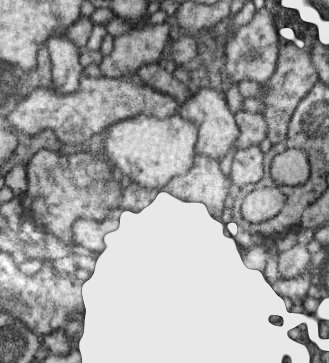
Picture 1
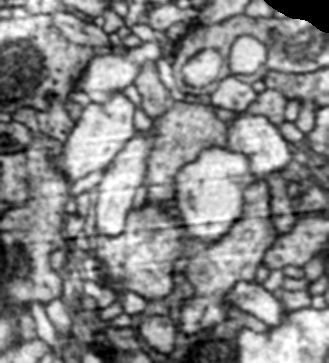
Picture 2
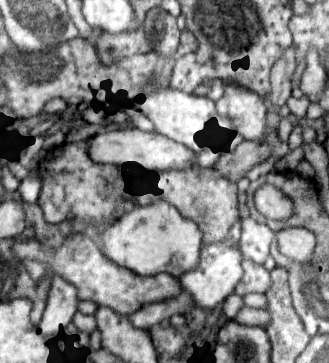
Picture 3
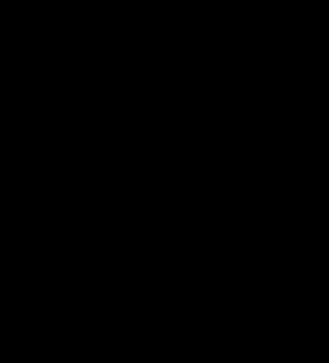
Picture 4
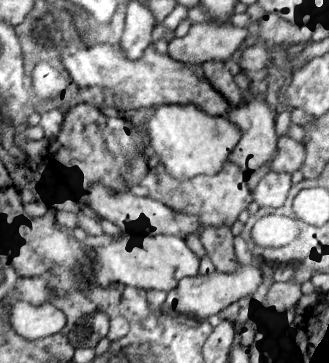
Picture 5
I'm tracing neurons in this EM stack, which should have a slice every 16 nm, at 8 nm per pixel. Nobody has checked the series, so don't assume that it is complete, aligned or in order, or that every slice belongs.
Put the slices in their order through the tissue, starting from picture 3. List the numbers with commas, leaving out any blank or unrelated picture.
3, 2, 1, 5

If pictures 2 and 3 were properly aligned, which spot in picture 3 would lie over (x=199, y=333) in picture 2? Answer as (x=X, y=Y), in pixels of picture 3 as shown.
(x=15, y=260)

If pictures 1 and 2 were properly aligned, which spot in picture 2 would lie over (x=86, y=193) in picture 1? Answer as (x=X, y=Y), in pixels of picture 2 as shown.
(x=147, y=234)

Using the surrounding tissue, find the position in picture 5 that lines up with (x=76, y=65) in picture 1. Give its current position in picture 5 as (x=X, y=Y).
(x=147, y=35)

